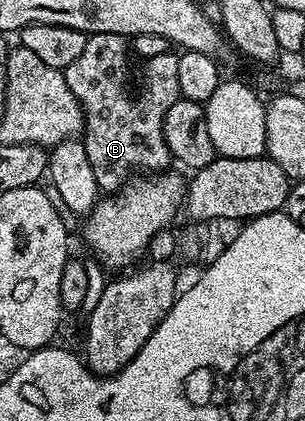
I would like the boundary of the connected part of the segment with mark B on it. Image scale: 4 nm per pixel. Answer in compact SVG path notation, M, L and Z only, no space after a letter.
M92 32L81 55L62 69L69 90L83 108L81 139L85 154L89 154L89 166L93 166L100 189L107 194L118 192L136 170L157 173L173 164L169 146L165 146L163 122L169 106L181 99L177 86L179 56L168 50L146 60L142 65L143 89L134 100L127 89L127 52L129 56L128 37Z

